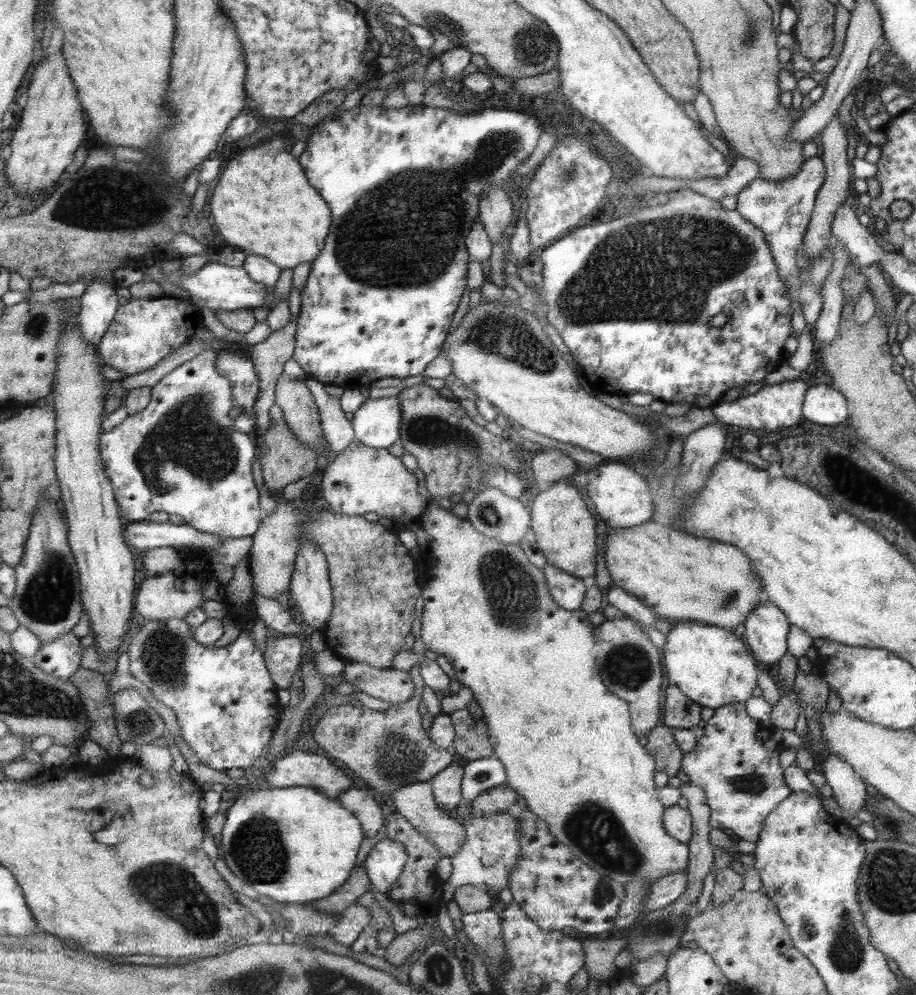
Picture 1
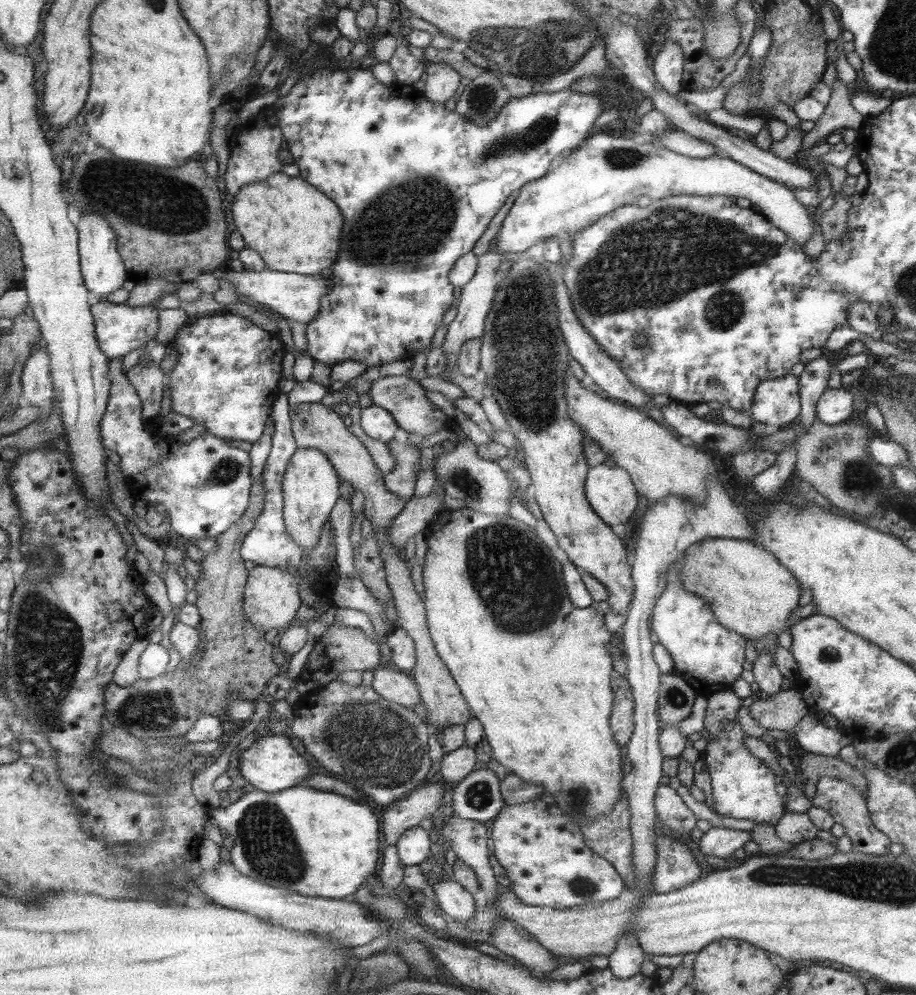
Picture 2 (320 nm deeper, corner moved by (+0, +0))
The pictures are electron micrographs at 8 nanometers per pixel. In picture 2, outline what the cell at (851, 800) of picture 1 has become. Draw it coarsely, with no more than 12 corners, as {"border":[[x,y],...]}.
{"border":[[810,712],[791,732],[803,750],[835,756],[853,737]]}

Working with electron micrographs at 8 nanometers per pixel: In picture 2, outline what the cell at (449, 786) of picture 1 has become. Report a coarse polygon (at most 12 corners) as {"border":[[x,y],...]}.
{"border":[[462,745],[442,756],[439,776],[462,781],[478,768],[473,746]]}

